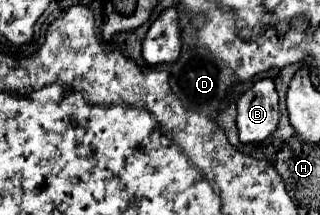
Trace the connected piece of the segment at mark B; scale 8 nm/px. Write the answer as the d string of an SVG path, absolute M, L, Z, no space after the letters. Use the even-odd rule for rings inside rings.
M259 79L237 103L241 143L265 141L279 125L279 99L271 79Z

